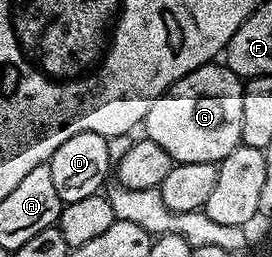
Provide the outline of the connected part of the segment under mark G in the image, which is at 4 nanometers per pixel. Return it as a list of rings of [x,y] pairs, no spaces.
[[[226,64],[197,67],[152,101],[145,122],[146,140],[165,147],[175,163],[216,163],[223,161],[243,140],[241,107],[244,82]]]

